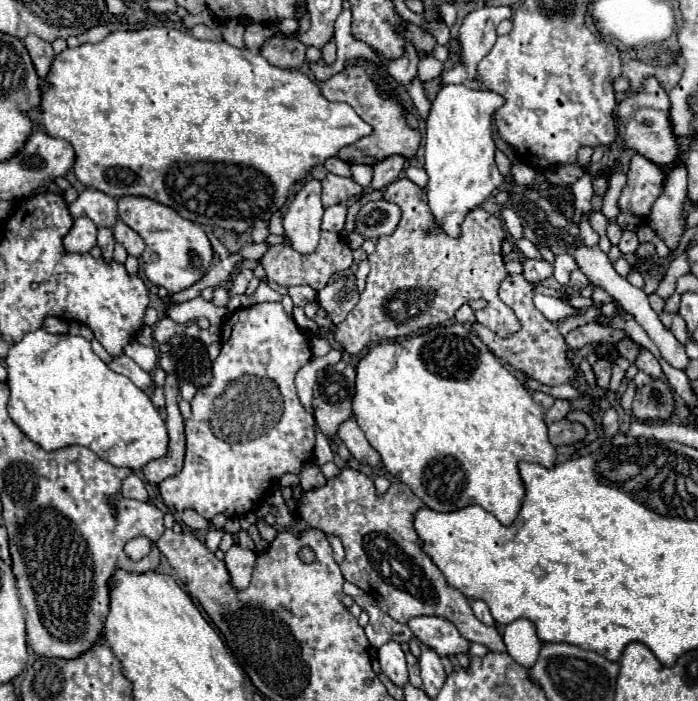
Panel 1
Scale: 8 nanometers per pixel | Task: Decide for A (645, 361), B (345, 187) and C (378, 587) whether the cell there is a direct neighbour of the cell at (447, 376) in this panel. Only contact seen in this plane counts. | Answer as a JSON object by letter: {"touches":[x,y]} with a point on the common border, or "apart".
{"A":"apart","B":"apart","C":{"touches":[411,490]}}

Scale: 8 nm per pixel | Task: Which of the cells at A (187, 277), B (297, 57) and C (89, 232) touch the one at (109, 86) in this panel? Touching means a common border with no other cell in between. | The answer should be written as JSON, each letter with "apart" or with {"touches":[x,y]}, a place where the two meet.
{"A":{"touches":[162,204]},"B":{"touches":[274,64]},"C":"apart"}

